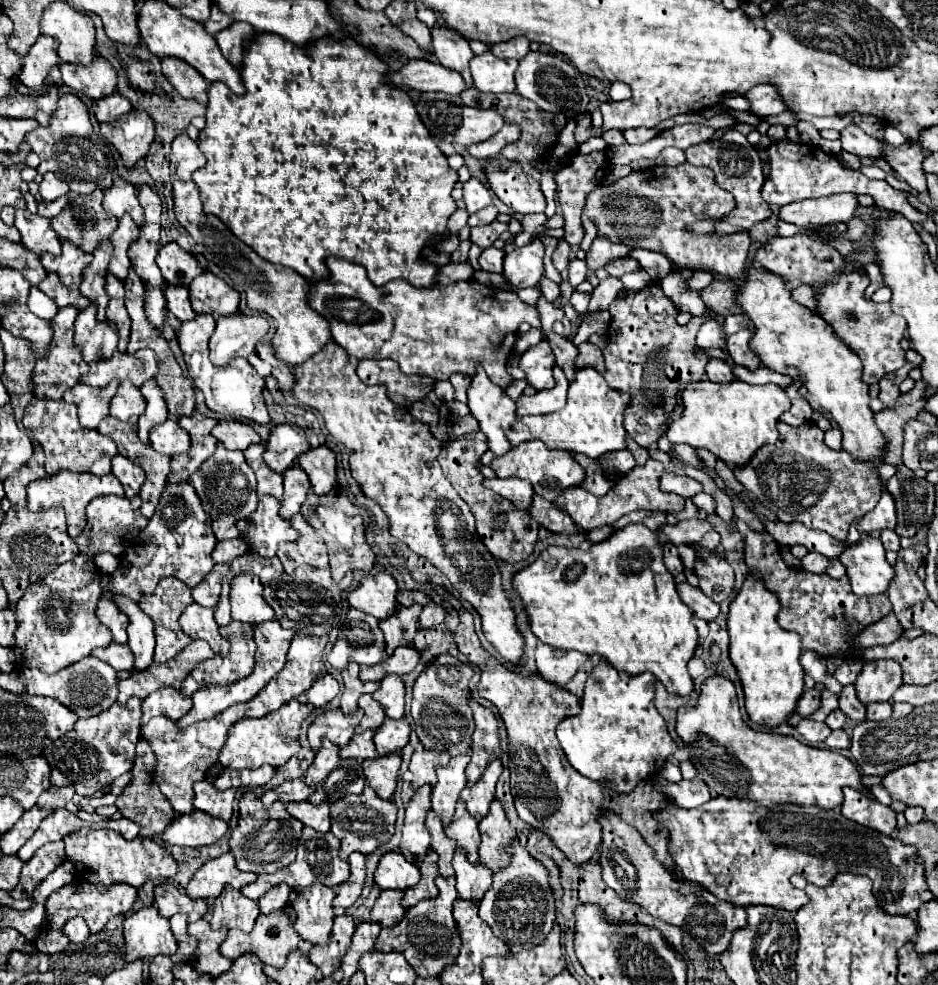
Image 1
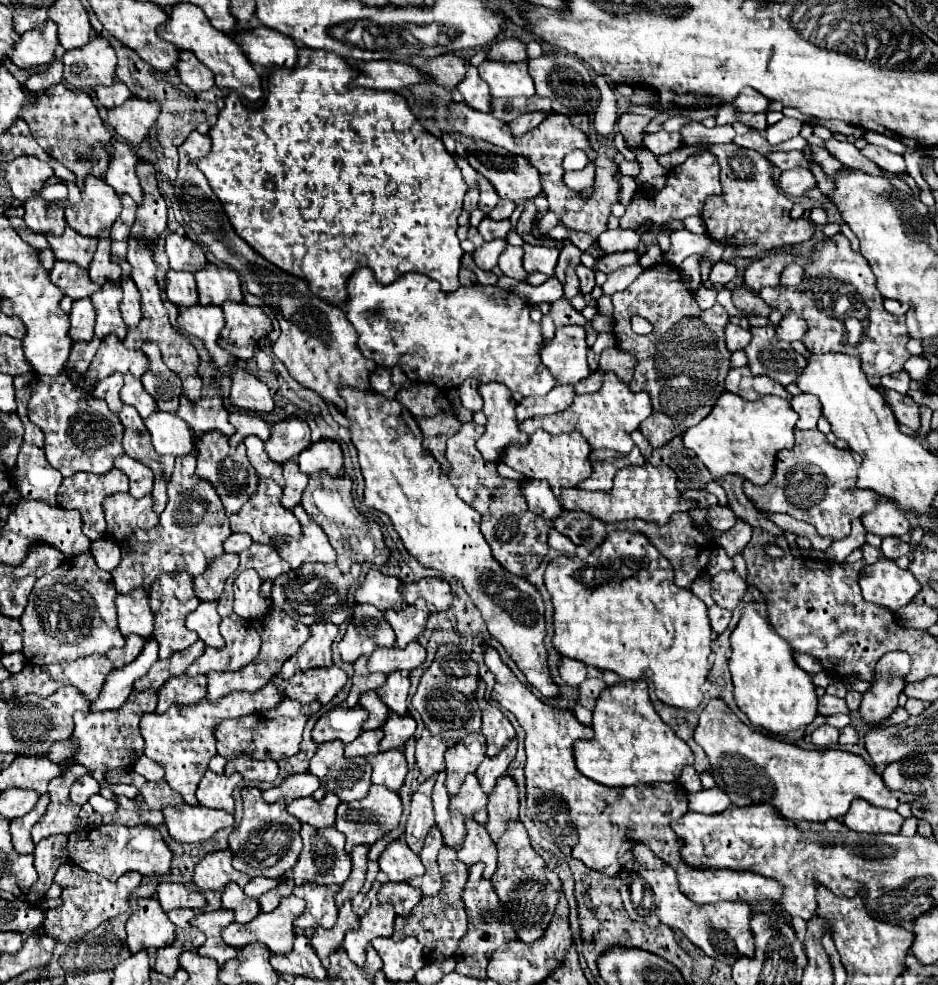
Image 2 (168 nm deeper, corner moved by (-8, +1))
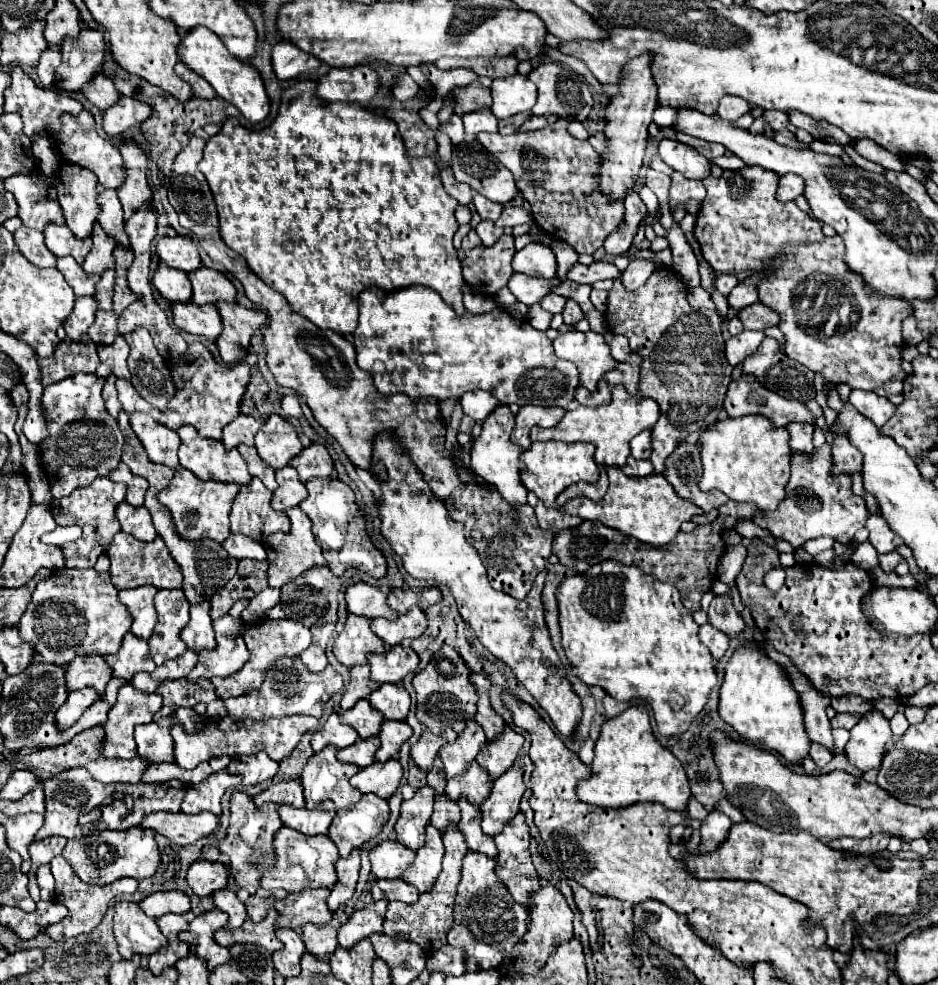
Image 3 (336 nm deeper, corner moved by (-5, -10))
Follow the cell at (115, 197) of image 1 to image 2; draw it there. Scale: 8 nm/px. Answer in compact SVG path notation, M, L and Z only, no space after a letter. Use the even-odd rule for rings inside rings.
M113 139L109 149L109 169L105 175L105 181L115 189L117 195L131 195L135 203L141 203L141 185L135 175L137 165L137 153L131 149L131 145Z

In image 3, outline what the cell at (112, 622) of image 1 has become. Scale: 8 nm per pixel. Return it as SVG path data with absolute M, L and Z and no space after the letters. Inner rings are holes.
M140 586L134 590L120 590L118 600L128 608L132 616L130 632L142 640L148 640L154 632L156 624L156 610L152 598L158 590L154 586Z

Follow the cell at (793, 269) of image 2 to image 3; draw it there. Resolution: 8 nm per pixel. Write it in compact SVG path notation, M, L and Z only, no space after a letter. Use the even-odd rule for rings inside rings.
M746 166L752 169L753 177L748 170L723 170L724 178L708 176L704 182L708 194L700 206L698 220L694 226L694 236L702 248L702 256L710 262L716 272L760 272L766 268L766 262L774 266L776 254L782 252L780 246L790 242L818 242L818 228L822 240L822 226L816 218L810 218L796 204L784 204L775 198L775 185L779 176L761 166ZM754 178L752 182L751 179ZM734 180L742 180L742 188L732 194ZM744 198L744 200L740 200Z

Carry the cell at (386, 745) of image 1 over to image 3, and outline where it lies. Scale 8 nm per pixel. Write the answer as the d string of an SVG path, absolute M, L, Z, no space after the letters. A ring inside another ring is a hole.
M384 720L382 730L380 730L380 748L376 752L376 760L392 760L398 756L400 746L412 736L412 728L406 722L396 722L396 720Z

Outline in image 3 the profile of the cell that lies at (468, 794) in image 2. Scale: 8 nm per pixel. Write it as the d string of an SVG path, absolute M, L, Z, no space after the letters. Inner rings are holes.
M472 762L462 776L456 776L450 780L450 784L446 784L446 796L452 802L458 802L462 796L466 796L470 804L480 808L482 800L486 800L486 796L490 794L490 788L492 780L488 778L486 770L482 770L476 762Z

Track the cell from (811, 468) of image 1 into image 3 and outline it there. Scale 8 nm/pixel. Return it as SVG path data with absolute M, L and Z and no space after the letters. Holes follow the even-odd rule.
M824 444L812 454L792 454L792 474L786 484L786 496L774 512L756 512L754 524L766 528L776 538L788 540L794 548L800 548L810 538L830 536L842 544L854 540L854 532L866 524L868 510L864 498L852 492L852 480L848 474L832 474L831 445Z

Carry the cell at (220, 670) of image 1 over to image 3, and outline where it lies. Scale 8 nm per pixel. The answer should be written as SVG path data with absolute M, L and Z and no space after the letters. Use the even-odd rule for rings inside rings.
M224 616L220 620L214 620L214 632L216 632L216 650L212 652L200 652L196 668L188 674L188 680L198 678L214 678L214 676L232 676L246 664L250 658L250 652L244 644L244 622L236 620L232 616Z

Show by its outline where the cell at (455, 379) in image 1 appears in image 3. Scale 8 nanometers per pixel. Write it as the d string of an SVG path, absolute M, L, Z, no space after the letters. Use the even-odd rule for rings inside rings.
M472 390L472 392L466 392L462 398L460 398L460 404L462 404L462 410L466 416L470 416L472 420L476 420L478 424L500 404L490 392L484 392L484 390Z

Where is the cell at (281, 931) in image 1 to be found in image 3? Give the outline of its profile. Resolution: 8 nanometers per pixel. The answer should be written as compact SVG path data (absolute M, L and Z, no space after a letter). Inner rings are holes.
M274 908L268 912L268 916L262 922L246 920L240 928L222 928L214 934L216 944L230 948L232 944L256 944L266 948L268 952L282 950L282 942L276 938L276 920L280 918L280 912Z

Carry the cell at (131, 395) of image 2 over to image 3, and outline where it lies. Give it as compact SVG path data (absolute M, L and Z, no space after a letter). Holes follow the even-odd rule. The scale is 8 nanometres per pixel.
M116 380L116 388L118 388L118 400L124 406L124 412L130 414L130 412L140 412L140 408L144 408L144 400L138 396L138 392L128 380Z

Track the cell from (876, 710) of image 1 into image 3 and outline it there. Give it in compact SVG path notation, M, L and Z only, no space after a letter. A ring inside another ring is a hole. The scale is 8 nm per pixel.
M896 712L894 714L894 718L890 720L890 726L892 726L892 734L894 734L894 738L900 738L906 730L908 730L908 720L904 718L904 714L902 712Z

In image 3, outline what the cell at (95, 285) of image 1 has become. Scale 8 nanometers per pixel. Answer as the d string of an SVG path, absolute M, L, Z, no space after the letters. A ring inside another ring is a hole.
M100 224L94 226L92 242L94 242L94 246L92 246L92 250L88 252L86 262L82 264L84 272L88 272L88 274L102 274L106 268L114 268L112 250L116 248L116 242L114 242L114 238L110 238L110 236L100 228Z

